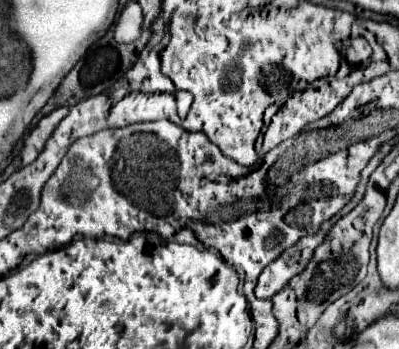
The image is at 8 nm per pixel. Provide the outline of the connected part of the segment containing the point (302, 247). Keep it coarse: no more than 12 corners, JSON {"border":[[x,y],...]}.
{"border":[[331,231],[299,241],[259,275],[255,295],[271,299],[309,265],[315,247]]}

